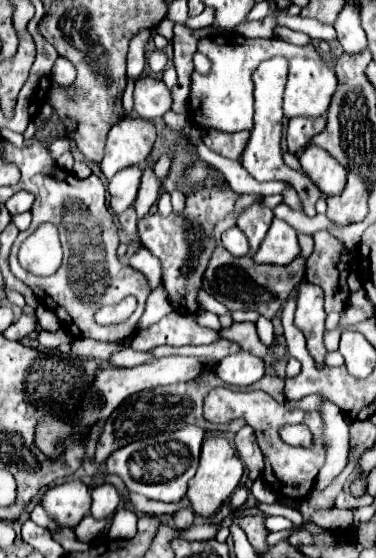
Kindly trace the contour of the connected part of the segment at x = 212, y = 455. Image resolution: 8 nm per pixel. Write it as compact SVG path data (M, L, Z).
M214 434L212 438L206 438L204 444L202 444L198 472L188 482L188 492L186 492L192 510L198 516L204 516L204 518L214 516L220 510L220 506L230 498L230 494L236 490L236 486L238 486L238 482L242 478L242 472L244 472L244 464L236 456L234 444L230 440L226 440L224 434Z

